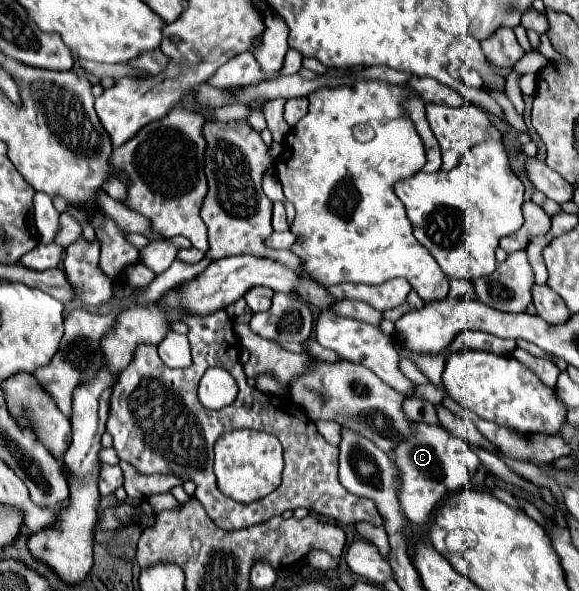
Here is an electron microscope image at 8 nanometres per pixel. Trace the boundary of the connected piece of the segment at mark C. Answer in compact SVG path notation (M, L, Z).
M415 423L413 437L401 441L391 457L401 469L401 507L405 511L405 517L417 527L423 527L431 521L433 511L437 509L439 501L445 499L445 495L467 487L477 467L481 465L477 453L467 441L451 435L443 427L433 427L425 423Z

